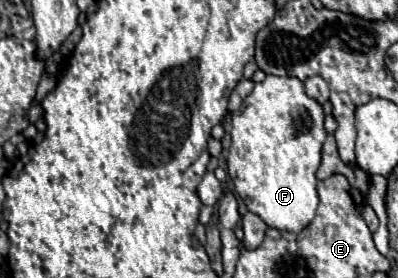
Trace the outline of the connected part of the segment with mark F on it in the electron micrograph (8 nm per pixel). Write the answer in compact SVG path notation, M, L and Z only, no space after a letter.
M267 76L255 84L253 92L243 100L241 108L231 116L231 150L227 158L227 172L233 180L235 192L245 200L247 210L257 214L269 228L301 232L311 224L319 196L317 196L317 168L321 164L321 148L325 142L323 108L317 100L305 94L303 82L293 76Z

